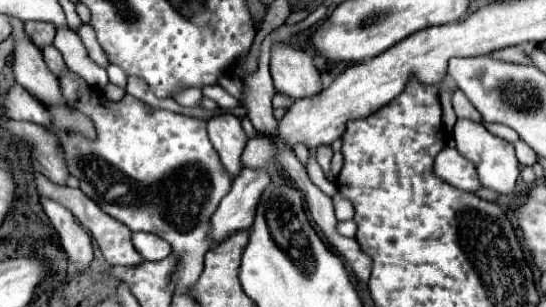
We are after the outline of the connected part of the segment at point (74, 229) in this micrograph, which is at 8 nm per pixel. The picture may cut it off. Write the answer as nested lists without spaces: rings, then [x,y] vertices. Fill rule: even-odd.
[[[42,197],[40,203],[48,219],[56,227],[60,235],[60,243],[64,251],[68,253],[68,259],[84,267],[90,265],[94,259],[94,249],[92,249],[92,237],[88,235],[88,231],[84,231],[84,227],[74,219],[74,215],[68,209],[64,209],[62,205],[58,205],[56,201]]]

